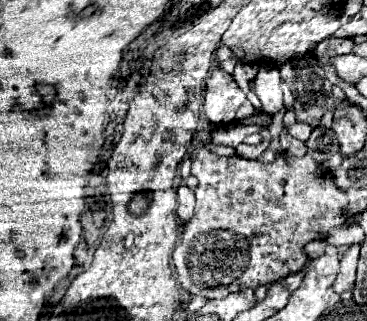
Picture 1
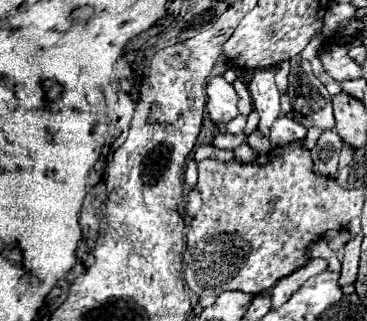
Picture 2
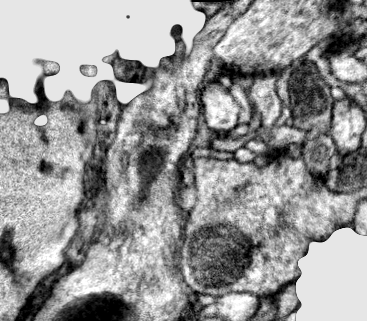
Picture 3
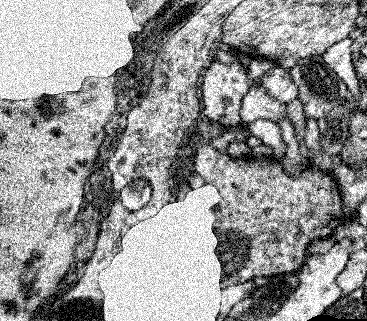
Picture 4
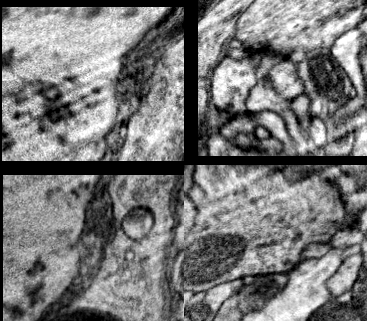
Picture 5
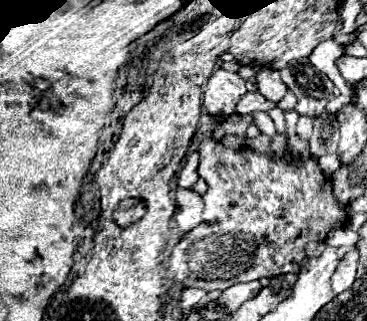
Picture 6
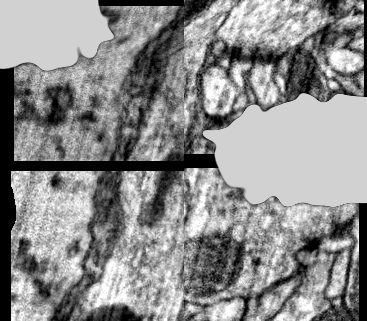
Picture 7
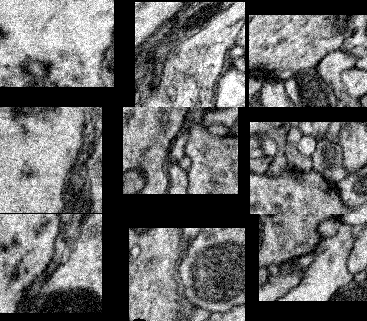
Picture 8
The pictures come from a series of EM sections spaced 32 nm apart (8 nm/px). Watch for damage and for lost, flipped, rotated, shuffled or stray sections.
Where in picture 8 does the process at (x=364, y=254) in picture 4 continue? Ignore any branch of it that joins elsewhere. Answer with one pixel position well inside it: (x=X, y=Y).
(x=360, y=260)

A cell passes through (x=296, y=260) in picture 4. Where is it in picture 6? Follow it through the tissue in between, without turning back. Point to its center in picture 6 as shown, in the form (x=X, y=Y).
(x=261, y=227)

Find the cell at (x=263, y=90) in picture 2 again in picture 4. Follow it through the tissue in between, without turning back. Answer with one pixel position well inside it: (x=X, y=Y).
(x=278, y=83)

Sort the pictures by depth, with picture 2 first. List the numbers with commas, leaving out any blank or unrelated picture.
2, 3, 7, 1, 8, 6, 5, 4

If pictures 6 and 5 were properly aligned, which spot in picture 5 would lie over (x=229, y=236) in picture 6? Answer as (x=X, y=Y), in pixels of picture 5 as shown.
(x=215, y=239)

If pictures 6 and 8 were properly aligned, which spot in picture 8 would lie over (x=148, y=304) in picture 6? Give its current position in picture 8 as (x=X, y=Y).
(x=163, y=319)

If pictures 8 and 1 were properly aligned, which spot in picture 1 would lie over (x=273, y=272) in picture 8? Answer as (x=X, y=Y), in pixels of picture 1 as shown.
(x=259, y=292)

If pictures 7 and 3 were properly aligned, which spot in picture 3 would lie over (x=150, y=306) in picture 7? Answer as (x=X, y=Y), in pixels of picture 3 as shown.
(x=141, y=294)

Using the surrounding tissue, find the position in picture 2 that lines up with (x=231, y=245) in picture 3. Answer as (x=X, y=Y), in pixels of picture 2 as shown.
(x=230, y=250)

